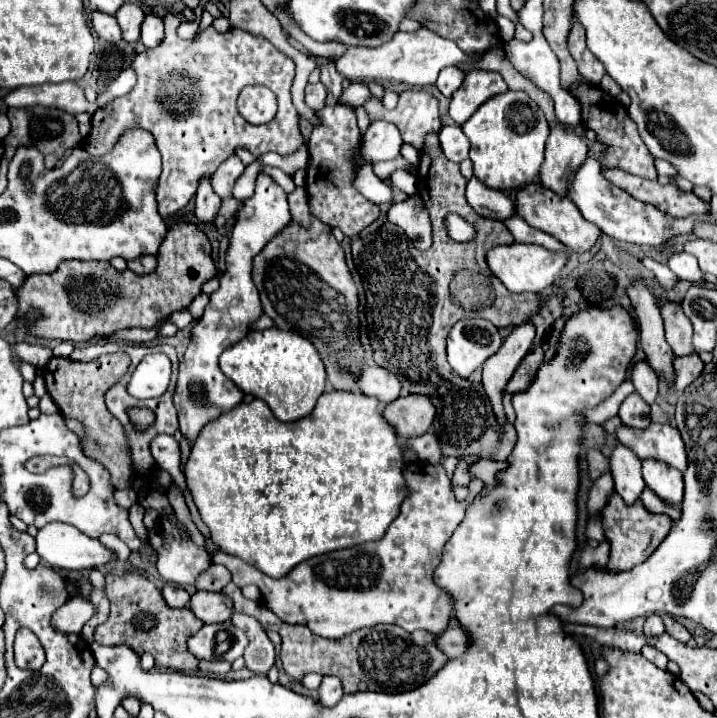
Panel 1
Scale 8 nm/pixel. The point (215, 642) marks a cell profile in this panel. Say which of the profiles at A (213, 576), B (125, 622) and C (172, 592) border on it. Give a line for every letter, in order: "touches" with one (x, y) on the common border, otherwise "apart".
A: apart
B: touches (188, 647)
C: apart

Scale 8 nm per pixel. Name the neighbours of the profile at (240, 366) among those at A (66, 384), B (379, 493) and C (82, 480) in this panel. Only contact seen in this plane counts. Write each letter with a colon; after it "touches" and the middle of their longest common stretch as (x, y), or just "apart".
A: apart
B: touches (293, 420)
C: apart

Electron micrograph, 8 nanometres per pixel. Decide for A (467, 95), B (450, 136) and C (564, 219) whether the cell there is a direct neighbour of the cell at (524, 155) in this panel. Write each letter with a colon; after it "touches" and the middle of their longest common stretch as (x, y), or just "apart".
A: touches (482, 104)
B: touches (466, 138)
C: touches (526, 183)

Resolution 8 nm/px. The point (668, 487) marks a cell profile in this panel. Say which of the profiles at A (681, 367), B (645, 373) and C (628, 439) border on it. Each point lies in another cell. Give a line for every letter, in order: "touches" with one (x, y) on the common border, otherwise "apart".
A: apart
B: apart
C: touches (664, 462)

